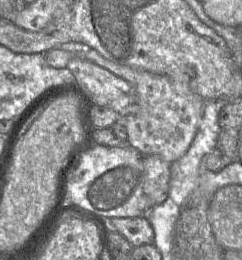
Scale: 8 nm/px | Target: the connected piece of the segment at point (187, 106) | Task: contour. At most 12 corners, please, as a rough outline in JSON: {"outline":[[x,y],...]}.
{"outline":[[86,44],[44,53],[53,68],[89,60],[126,80],[138,111],[127,142],[174,162],[189,149],[205,100],[186,73],[114,63]]}

